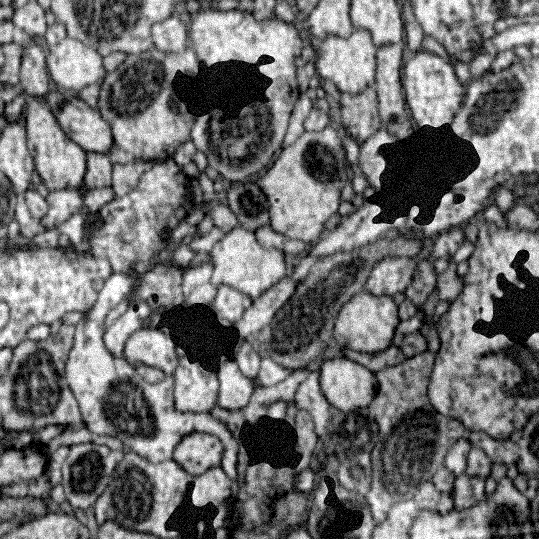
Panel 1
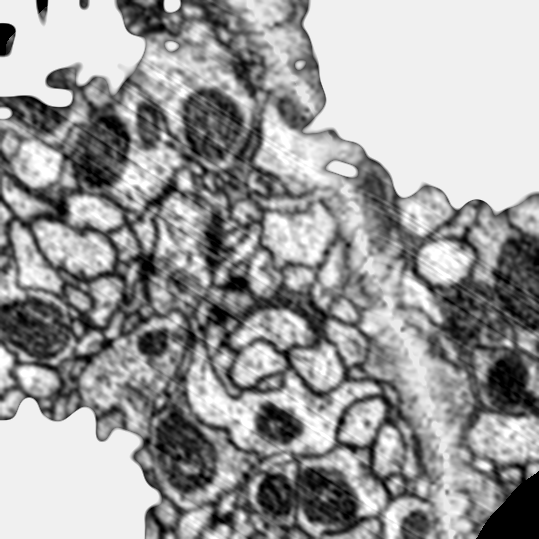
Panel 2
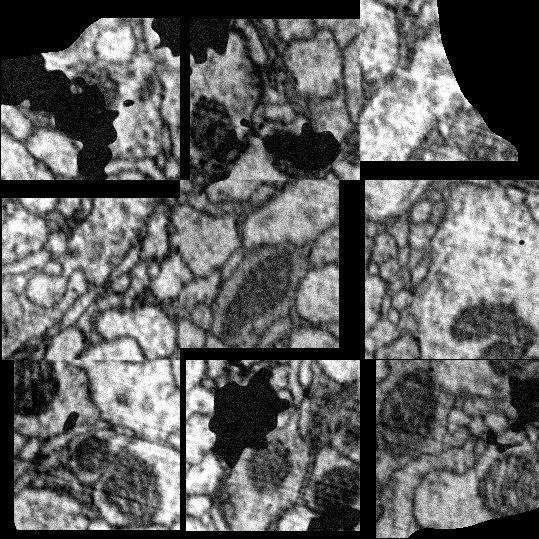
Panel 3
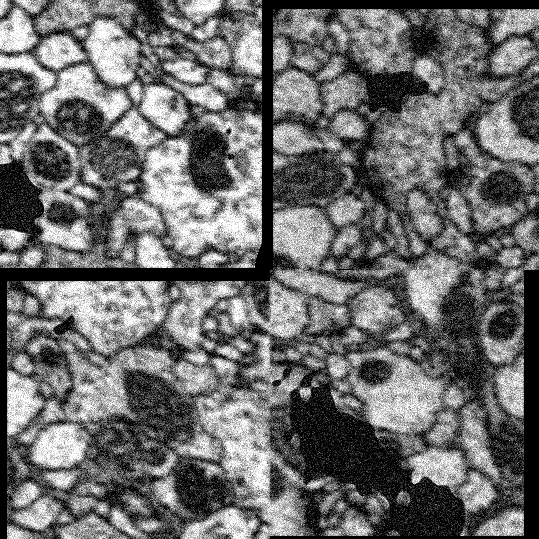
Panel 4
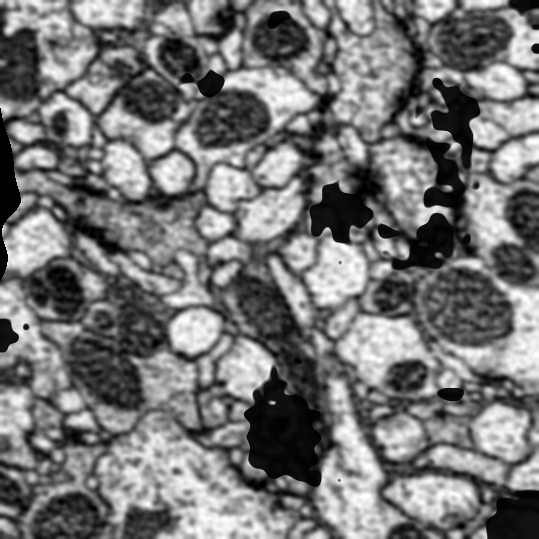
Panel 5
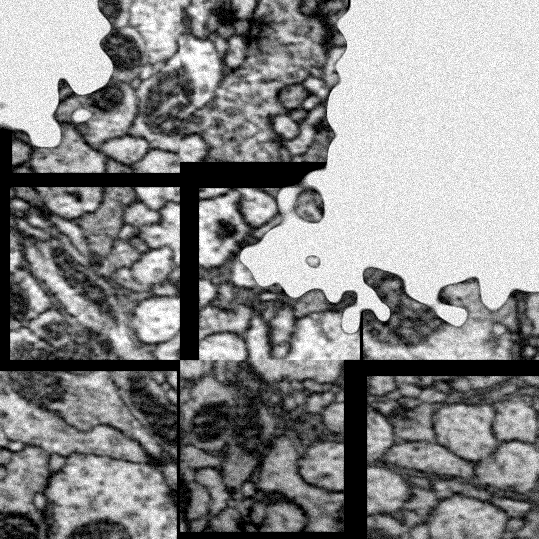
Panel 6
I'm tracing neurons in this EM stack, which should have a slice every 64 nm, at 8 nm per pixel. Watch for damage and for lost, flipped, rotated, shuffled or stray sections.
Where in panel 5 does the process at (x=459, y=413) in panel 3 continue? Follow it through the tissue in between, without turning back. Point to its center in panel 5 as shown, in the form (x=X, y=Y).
(x=85, y=421)

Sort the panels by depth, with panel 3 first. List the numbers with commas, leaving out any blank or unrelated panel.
3, 2, 1, 5, 4, 6

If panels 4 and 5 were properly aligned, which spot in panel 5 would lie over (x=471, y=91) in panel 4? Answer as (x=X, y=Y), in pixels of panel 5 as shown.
(x=313, y=134)

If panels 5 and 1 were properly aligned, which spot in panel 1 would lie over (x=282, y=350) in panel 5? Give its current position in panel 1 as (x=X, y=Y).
(x=334, y=294)

